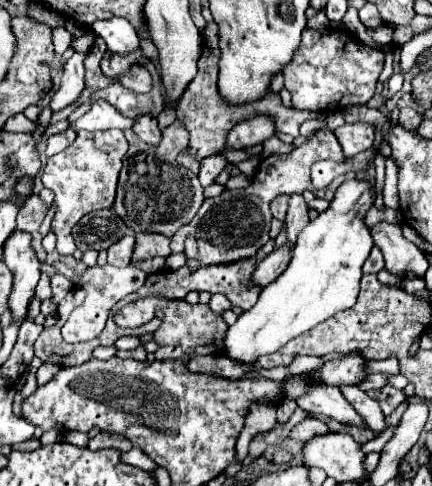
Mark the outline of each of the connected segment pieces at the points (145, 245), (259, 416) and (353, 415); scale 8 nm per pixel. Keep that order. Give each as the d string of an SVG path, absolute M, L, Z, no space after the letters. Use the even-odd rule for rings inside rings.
M136 233L134 259L142 261L158 255L170 255L170 239L160 233Z
M262 401L260 405L252 405L252 409L248 409L248 417L244 423L244 429L238 437L238 445L236 445L236 453L240 457L240 461L248 455L248 445L252 441L252 437L256 433L264 433L270 431L276 425L276 405L268 405L266 401Z
M310 381L308 391L304 393L304 397L298 397L296 403L304 411L322 413L322 415L328 415L340 423L348 423L348 425L356 425L356 427L366 429L364 419L352 409L352 405L348 405L348 401L342 397L338 387L314 385L314 381Z

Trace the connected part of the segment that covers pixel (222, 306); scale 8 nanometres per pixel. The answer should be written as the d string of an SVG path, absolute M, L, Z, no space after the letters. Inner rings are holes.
M212 295L212 299L210 299L210 309L214 311L214 313L224 313L224 311L228 311L230 309L230 301L224 297L224 295Z

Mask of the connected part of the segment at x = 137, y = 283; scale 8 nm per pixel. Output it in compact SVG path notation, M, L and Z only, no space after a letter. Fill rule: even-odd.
M94 265L94 267L88 267L88 269L82 273L80 281L78 281L78 287L82 287L82 289L86 291L86 299L84 299L84 303L82 303L80 307L76 307L76 309L70 313L68 321L64 323L64 327L62 327L62 337L64 337L64 341L66 341L66 343L84 343L84 341L96 339L96 337L102 333L102 329L104 329L104 325L106 325L106 319L108 319L112 307L114 307L120 299L124 299L126 295L138 291L138 289L144 285L146 277L148 277L148 275L146 275L144 271L140 271L140 269L132 267L132 265L122 267L122 269L120 269L120 267L112 267L112 265L104 265L104 267Z

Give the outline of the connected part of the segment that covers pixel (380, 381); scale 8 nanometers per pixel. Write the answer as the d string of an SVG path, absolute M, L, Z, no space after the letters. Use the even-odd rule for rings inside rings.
M374 373L374 375L370 375L366 381L360 383L360 389L362 389L362 391L382 389L386 383L388 383L388 375L386 375L386 373Z

